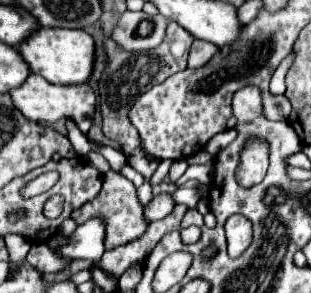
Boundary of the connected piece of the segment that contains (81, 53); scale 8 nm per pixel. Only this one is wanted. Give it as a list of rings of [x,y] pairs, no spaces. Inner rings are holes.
[[[40,28],[34,36],[28,36],[16,48],[30,72],[40,74],[52,84],[82,84],[88,82],[94,64],[94,40],[84,30],[66,30],[66,28]]]

